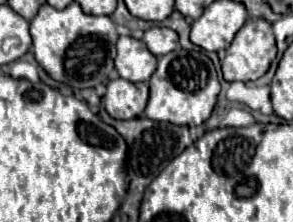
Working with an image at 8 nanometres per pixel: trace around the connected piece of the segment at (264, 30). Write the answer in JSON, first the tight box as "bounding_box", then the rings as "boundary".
{"bounding_box":[221,19,277,81],"boundary":[[[263,19],[247,21],[221,61],[225,81],[255,81],[263,77],[277,55],[271,25]]]}

